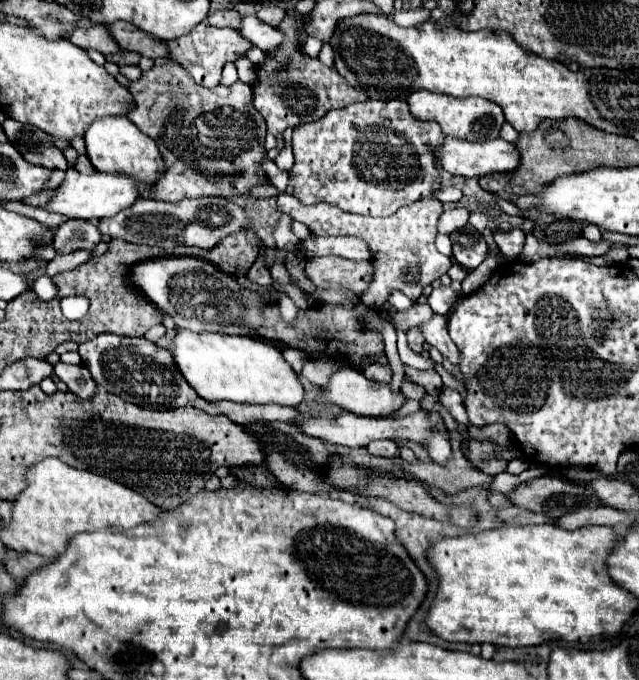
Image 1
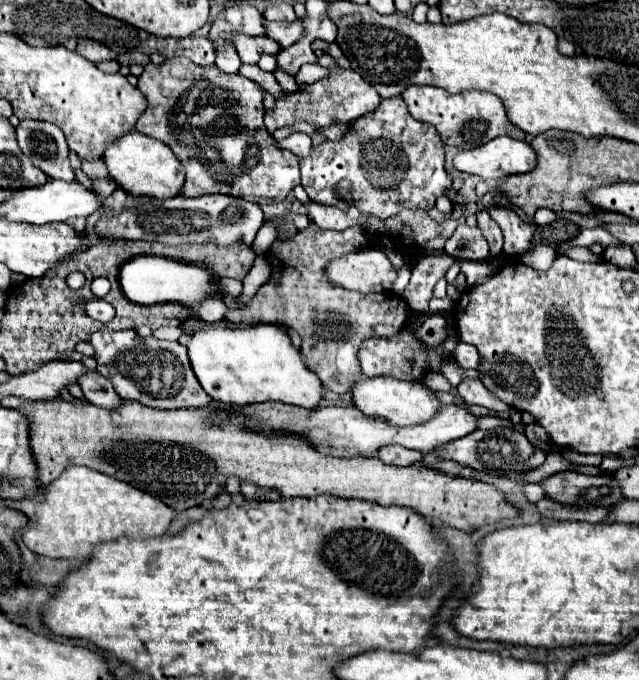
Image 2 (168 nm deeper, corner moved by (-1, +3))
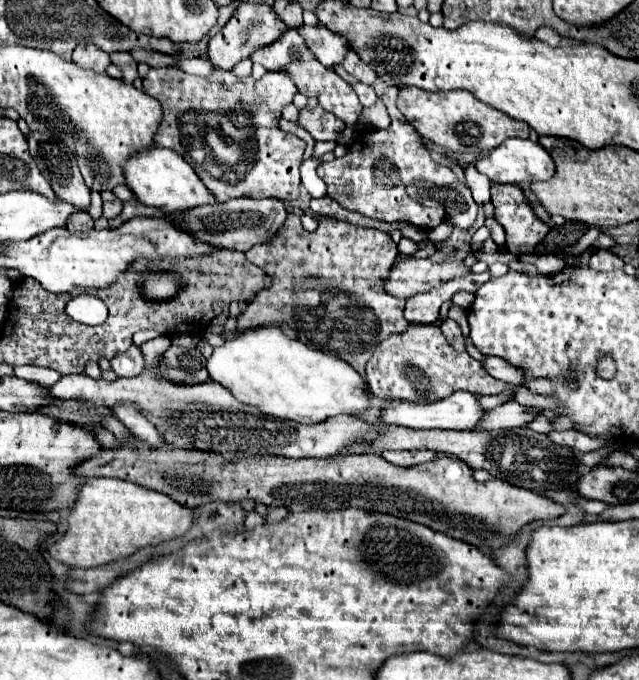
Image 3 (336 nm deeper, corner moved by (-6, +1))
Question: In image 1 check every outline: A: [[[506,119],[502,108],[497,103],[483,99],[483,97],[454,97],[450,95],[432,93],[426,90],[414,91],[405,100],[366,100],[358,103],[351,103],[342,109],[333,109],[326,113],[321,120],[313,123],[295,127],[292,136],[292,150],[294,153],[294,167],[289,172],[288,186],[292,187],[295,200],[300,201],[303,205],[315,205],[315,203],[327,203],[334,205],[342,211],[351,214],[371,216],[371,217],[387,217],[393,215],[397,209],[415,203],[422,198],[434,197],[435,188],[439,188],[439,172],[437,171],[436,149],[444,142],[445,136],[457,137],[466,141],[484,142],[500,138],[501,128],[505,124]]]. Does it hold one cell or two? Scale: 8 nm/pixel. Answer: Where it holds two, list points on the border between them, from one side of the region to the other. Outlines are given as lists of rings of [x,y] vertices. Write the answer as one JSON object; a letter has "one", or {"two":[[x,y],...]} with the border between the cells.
{"A":{"two":[[406,99],[408,108],[418,118],[432,120],[445,135]]}}

